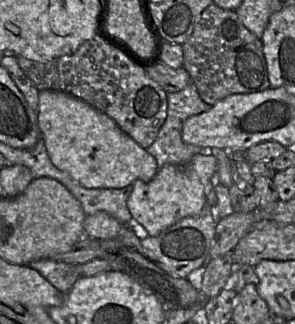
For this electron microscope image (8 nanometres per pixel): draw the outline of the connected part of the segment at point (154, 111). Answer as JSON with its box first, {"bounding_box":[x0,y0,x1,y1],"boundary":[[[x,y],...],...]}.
{"bounding_box":[17,34,168,149],"boundary":[[[96,34],[68,56],[48,62],[37,62],[23,56],[17,56],[17,60],[22,71],[39,91],[62,91],[87,102],[112,118],[145,149],[153,144],[167,117],[168,92],[149,76],[147,69],[108,45]]]}

